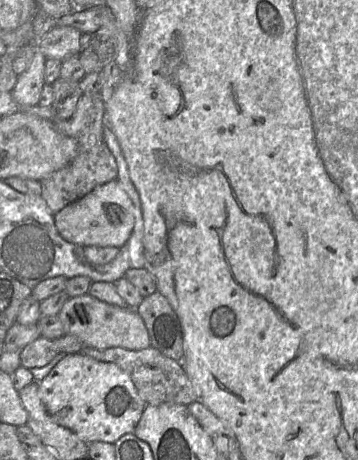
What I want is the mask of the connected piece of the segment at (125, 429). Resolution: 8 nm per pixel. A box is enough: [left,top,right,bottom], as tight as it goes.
[38,353,146,444]

